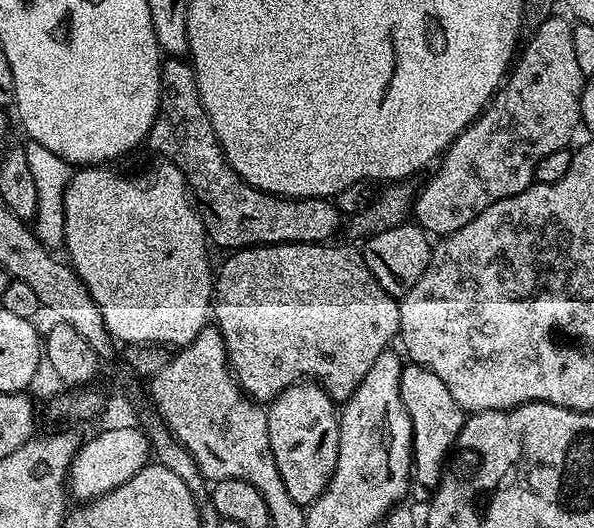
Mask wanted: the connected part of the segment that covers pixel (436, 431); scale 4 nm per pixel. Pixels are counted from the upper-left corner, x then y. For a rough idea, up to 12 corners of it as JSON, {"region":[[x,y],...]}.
{"region":[[404,364],[416,486],[433,491],[465,420],[449,387]]}

